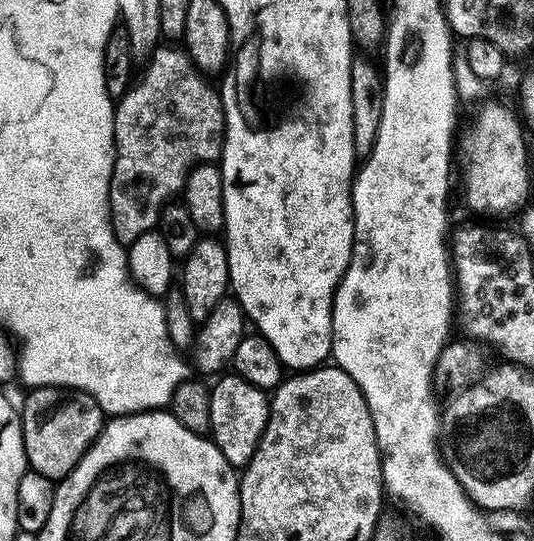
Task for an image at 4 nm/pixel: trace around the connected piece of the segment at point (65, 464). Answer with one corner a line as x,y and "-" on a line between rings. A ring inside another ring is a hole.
40,386
21,402
23,419
23,443
30,469
41,472
41,476
61,480
77,468
81,456
97,440
103,430
105,415
97,400
89,394
76,393
67,398
68,391
57,386
-
67,398
67,399
66,399
-
64,401
64,402
63,402
-
55,402
63,402
55,410

